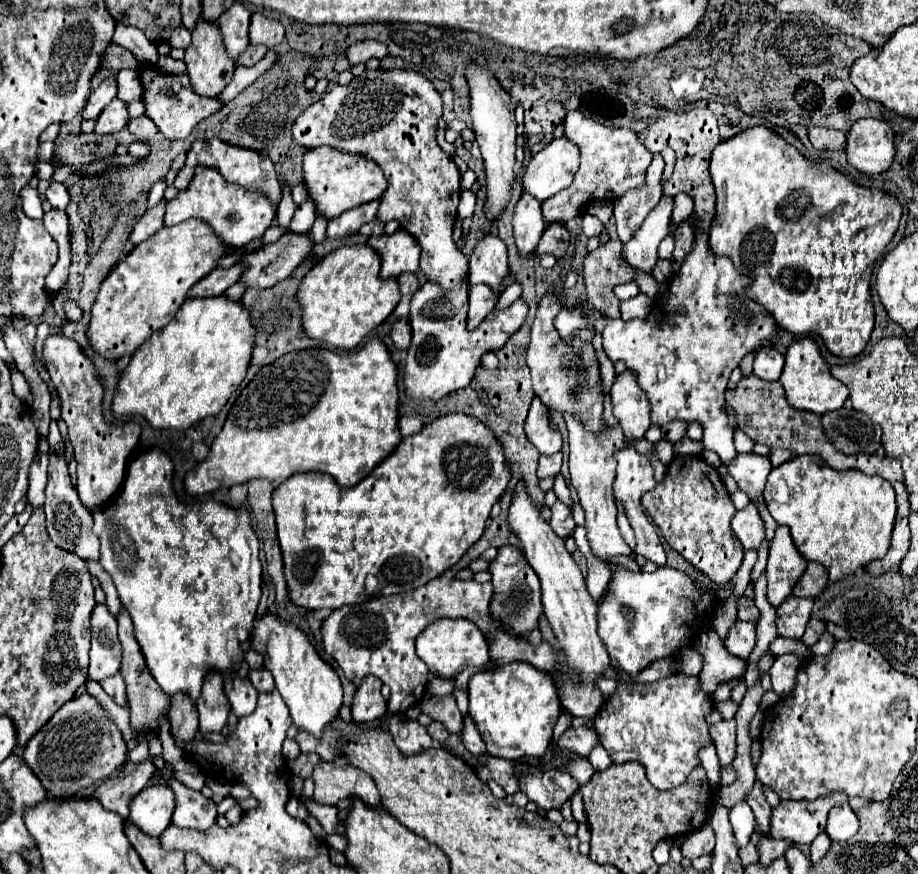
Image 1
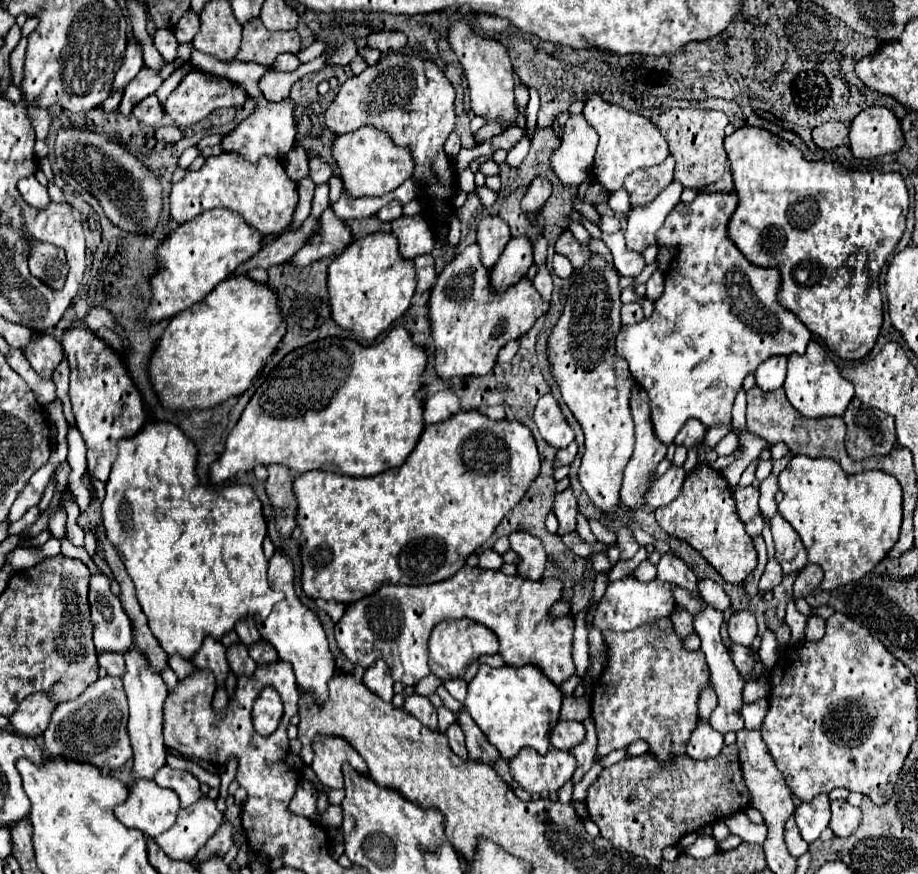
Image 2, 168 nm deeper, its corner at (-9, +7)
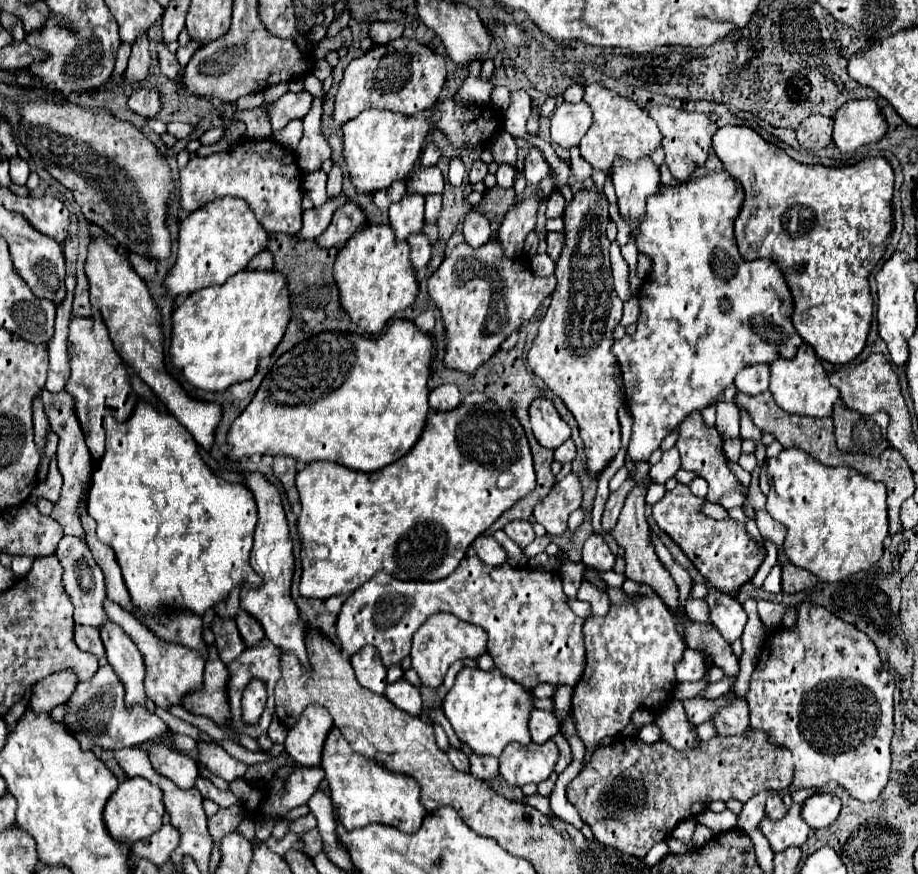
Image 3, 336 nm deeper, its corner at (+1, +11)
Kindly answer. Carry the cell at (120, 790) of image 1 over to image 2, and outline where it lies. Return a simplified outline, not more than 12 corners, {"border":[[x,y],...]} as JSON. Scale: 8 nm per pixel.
{"border":[[137,649],[125,655],[133,779],[165,765],[167,687],[145,671]]}

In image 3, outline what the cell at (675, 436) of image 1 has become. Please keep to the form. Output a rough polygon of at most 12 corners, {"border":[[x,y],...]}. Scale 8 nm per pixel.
{"border":[[693,411],[679,425],[681,467],[703,477],[707,501],[739,491],[723,439]]}

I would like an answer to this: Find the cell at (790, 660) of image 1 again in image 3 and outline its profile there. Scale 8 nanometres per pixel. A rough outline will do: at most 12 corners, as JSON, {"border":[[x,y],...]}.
{"border":[[799,449],[767,457],[765,509],[823,581],[883,555],[887,491]]}

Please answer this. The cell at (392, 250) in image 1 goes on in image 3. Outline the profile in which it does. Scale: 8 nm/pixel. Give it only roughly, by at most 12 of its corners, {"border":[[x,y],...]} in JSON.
{"border":[[405,193],[389,207],[389,223],[399,241],[425,223],[425,197]]}

